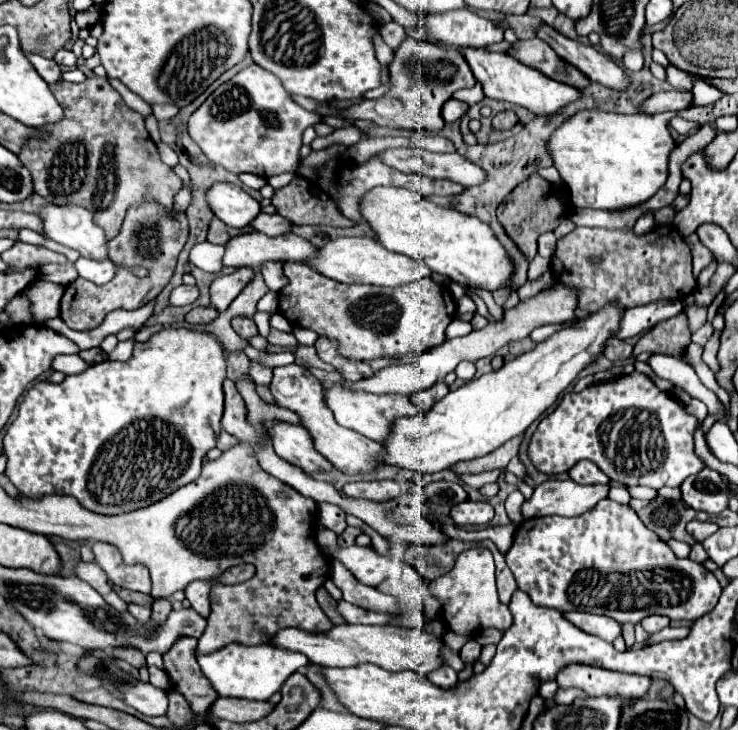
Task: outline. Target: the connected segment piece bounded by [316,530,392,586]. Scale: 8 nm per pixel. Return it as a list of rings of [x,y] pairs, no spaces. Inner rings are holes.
[[[322,530],[316,536],[320,546],[328,546],[334,552],[334,558],[340,560],[362,584],[378,586],[382,580],[388,578],[392,560],[388,556],[378,554],[372,546],[350,546],[338,548],[332,536],[332,530]]]

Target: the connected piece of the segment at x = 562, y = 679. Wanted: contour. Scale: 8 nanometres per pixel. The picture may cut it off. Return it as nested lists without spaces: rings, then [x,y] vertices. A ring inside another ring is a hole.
[[[566,666],[556,682],[560,688],[580,688],[588,696],[598,698],[598,696],[620,696],[620,698],[644,698],[650,690],[652,678],[648,676],[634,676],[634,674],[622,674],[622,672],[612,672],[604,668],[594,668],[594,666]]]

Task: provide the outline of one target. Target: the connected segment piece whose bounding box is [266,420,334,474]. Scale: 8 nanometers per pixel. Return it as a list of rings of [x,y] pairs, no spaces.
[[[276,420],[266,422],[266,426],[272,432],[272,446],[282,460],[302,468],[306,474],[330,472],[334,468],[320,456],[320,452],[316,452],[316,448],[312,448],[312,436],[308,436],[304,426]]]

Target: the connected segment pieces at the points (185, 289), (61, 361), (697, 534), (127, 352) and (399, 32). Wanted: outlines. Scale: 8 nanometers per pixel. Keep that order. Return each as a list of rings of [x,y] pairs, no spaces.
[[[182,284],[170,292],[170,306],[186,306],[192,304],[196,298],[198,298],[198,288]]]
[[[70,354],[70,356],[58,356],[58,360],[52,368],[58,370],[58,372],[64,372],[64,374],[80,374],[88,366],[90,364],[86,360],[82,360],[78,354]]]
[[[690,522],[686,526],[686,530],[696,542],[704,542],[708,536],[712,536],[718,530],[718,524],[714,524],[714,522]]]
[[[130,338],[130,340],[124,340],[124,342],[118,342],[116,350],[112,354],[108,354],[110,360],[128,360],[132,356],[132,350],[134,350],[134,344],[136,340]]]
[[[396,22],[384,24],[384,26],[380,28],[380,34],[382,34],[382,40],[384,40],[390,48],[398,48],[400,42],[408,36],[406,30],[404,30],[400,24],[396,24]]]

